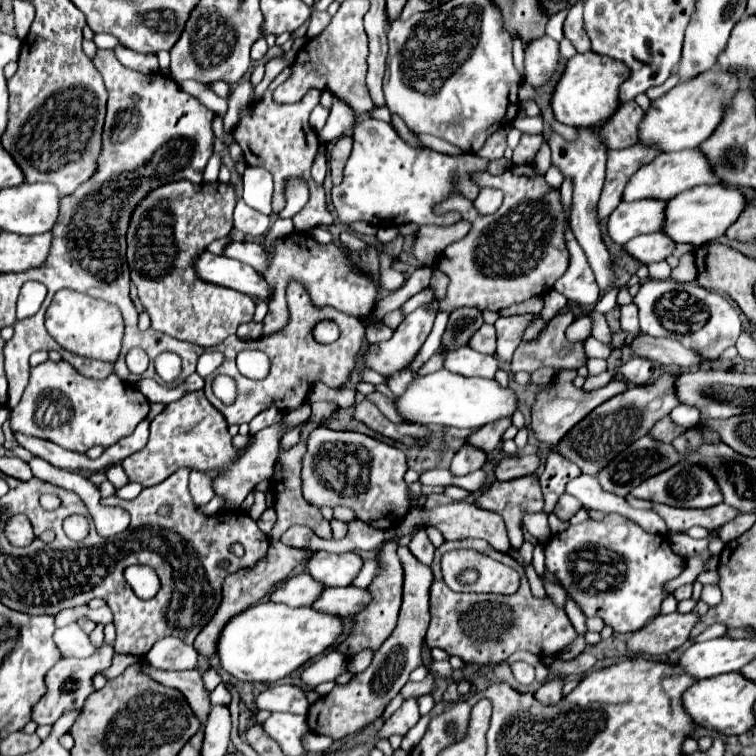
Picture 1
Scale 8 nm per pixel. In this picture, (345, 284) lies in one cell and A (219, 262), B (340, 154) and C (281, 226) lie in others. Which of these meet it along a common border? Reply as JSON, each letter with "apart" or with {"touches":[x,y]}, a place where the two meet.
{"A":{"touches":[254,269]},"B":"apart","C":{"touches":[275,239]}}

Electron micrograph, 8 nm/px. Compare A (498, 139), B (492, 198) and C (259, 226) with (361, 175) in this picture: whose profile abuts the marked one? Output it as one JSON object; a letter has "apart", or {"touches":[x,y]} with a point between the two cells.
{"A":{"touches":[483,156]},"B":{"touches":[478,194]},"C":"apart"}

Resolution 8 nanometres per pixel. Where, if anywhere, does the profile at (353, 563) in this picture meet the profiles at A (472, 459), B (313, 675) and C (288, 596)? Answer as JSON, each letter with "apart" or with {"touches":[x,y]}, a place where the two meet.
{"A":"apart","B":"apart","C":{"touches":[314,578]}}

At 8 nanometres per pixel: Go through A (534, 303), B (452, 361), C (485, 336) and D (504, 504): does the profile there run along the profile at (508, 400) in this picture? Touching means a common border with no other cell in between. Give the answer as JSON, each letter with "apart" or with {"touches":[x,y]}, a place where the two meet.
{"A":"apart","B":{"touches":[467,375]},"C":"apart","D":"apart"}

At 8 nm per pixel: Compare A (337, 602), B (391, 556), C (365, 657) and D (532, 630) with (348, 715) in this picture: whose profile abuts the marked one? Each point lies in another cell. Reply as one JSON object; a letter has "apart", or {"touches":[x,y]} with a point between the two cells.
{"A":"apart","B":{"touches":[401,600]},"C":{"touches":[368,666]},"D":{"touches":[429,603]}}

